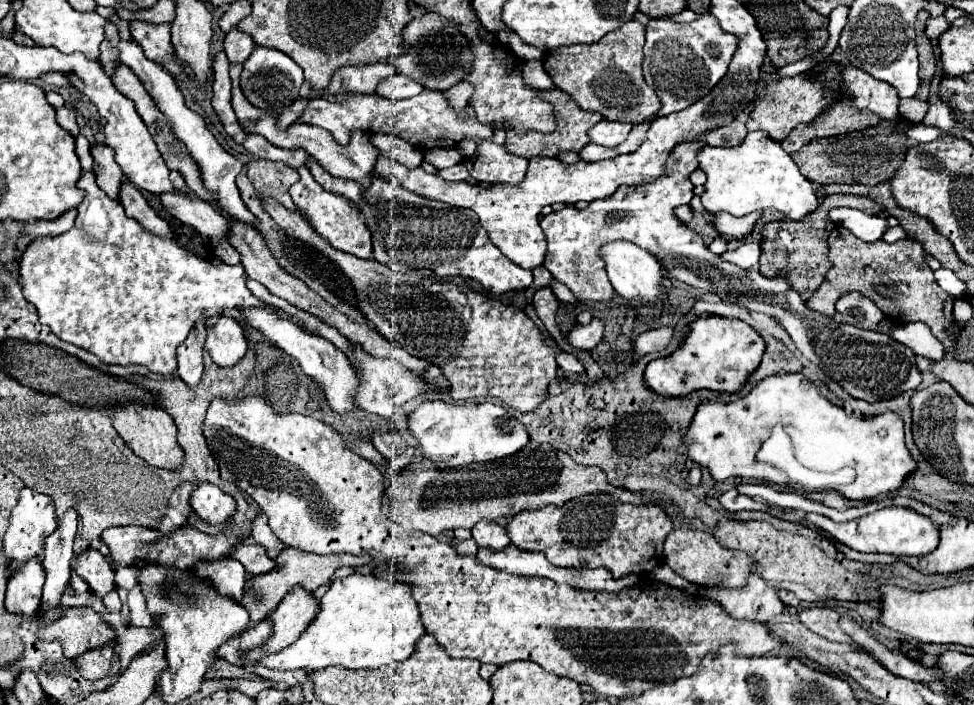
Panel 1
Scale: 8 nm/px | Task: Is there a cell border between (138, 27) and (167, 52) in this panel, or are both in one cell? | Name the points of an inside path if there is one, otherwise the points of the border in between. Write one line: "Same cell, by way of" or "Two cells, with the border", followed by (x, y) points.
Same cell, by way of (152, 30)

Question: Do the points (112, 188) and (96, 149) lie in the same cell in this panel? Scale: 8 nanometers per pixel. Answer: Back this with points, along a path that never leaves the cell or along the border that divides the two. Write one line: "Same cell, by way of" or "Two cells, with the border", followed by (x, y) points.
Same cell, by way of (109, 168)

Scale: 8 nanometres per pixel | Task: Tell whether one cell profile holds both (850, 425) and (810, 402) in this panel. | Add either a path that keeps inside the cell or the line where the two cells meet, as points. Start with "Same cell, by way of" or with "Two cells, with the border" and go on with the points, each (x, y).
Same cell, by way of (832, 413)

